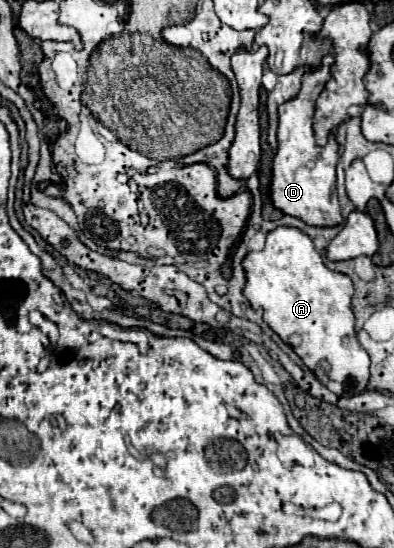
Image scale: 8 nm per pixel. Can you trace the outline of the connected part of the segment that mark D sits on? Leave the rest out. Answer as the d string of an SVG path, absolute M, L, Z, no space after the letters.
M334 57L322 59L314 73L306 73L302 79L302 89L296 99L280 105L280 125L278 125L278 151L272 163L272 183L270 199L272 205L284 215L302 219L306 225L314 227L336 227L342 223L340 203L336 197L336 163L338 163L338 143L334 135L326 147L316 147L314 143L314 103L324 91L324 83L330 79L330 69Z

